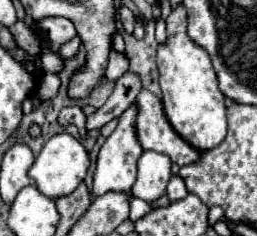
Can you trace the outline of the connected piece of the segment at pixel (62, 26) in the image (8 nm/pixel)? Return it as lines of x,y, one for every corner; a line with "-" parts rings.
42,18
34,22
32,32
40,38
40,46
50,48
52,52
58,52
62,44
70,42
76,36
72,22
66,18

